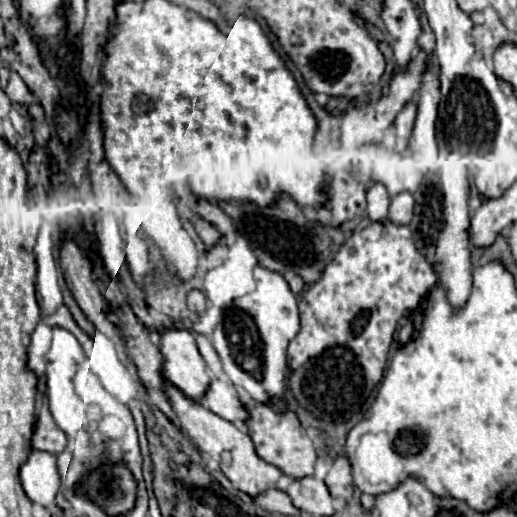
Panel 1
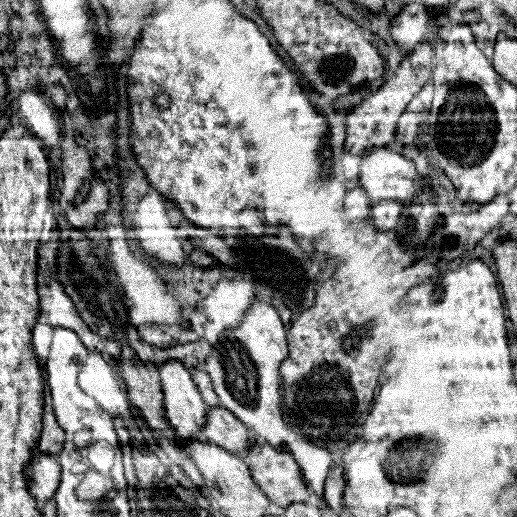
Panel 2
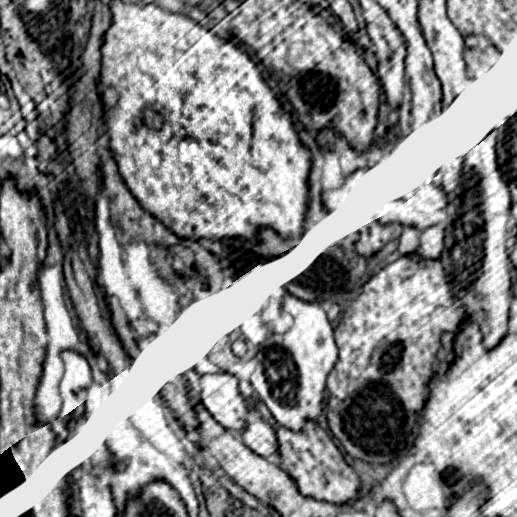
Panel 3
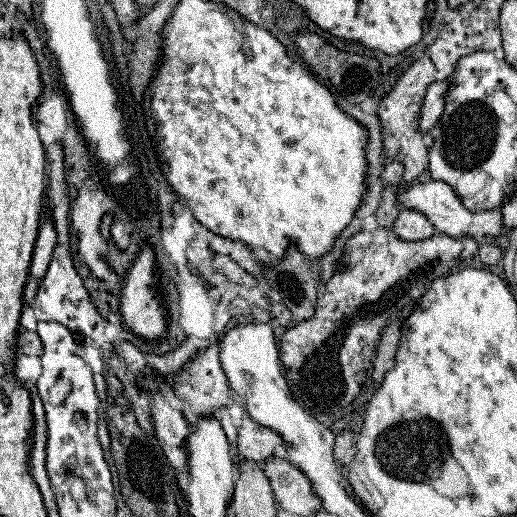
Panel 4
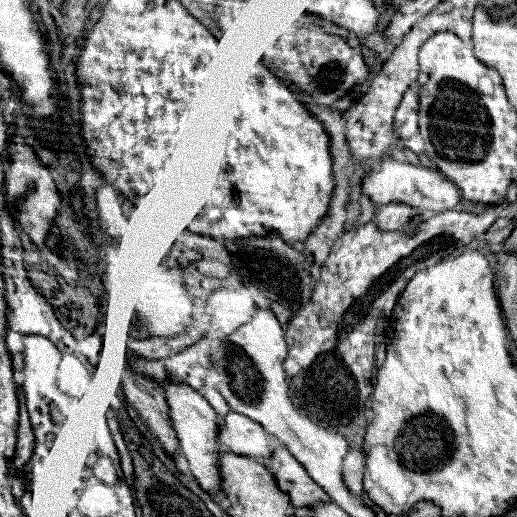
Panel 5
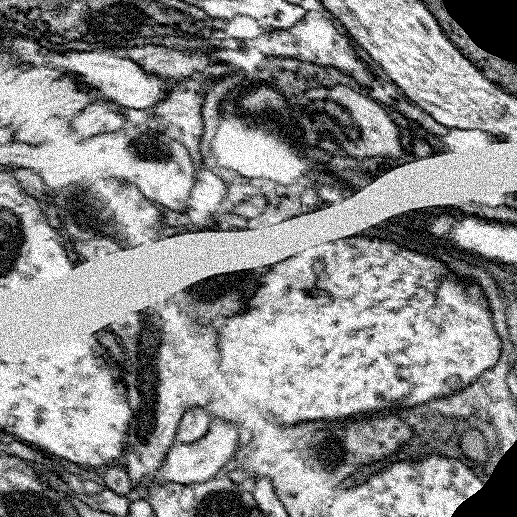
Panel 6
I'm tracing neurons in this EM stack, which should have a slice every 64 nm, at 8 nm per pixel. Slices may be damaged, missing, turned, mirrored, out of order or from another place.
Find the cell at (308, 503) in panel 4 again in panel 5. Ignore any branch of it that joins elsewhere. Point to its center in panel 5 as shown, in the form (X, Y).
(293, 479)

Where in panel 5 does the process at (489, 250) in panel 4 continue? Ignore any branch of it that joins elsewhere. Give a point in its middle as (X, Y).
(499, 233)

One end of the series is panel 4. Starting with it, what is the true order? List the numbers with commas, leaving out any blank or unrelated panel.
4, 6, 5, 2, 1, 3

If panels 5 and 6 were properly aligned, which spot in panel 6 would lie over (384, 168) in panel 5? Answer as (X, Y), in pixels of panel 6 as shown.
(243, 441)

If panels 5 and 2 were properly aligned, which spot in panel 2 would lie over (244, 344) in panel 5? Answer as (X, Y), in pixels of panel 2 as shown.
(245, 346)

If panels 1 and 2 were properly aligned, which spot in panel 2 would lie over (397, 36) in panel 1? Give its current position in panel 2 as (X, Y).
(396, 40)

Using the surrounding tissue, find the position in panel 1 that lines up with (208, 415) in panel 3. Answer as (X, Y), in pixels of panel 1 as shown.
(161, 365)

